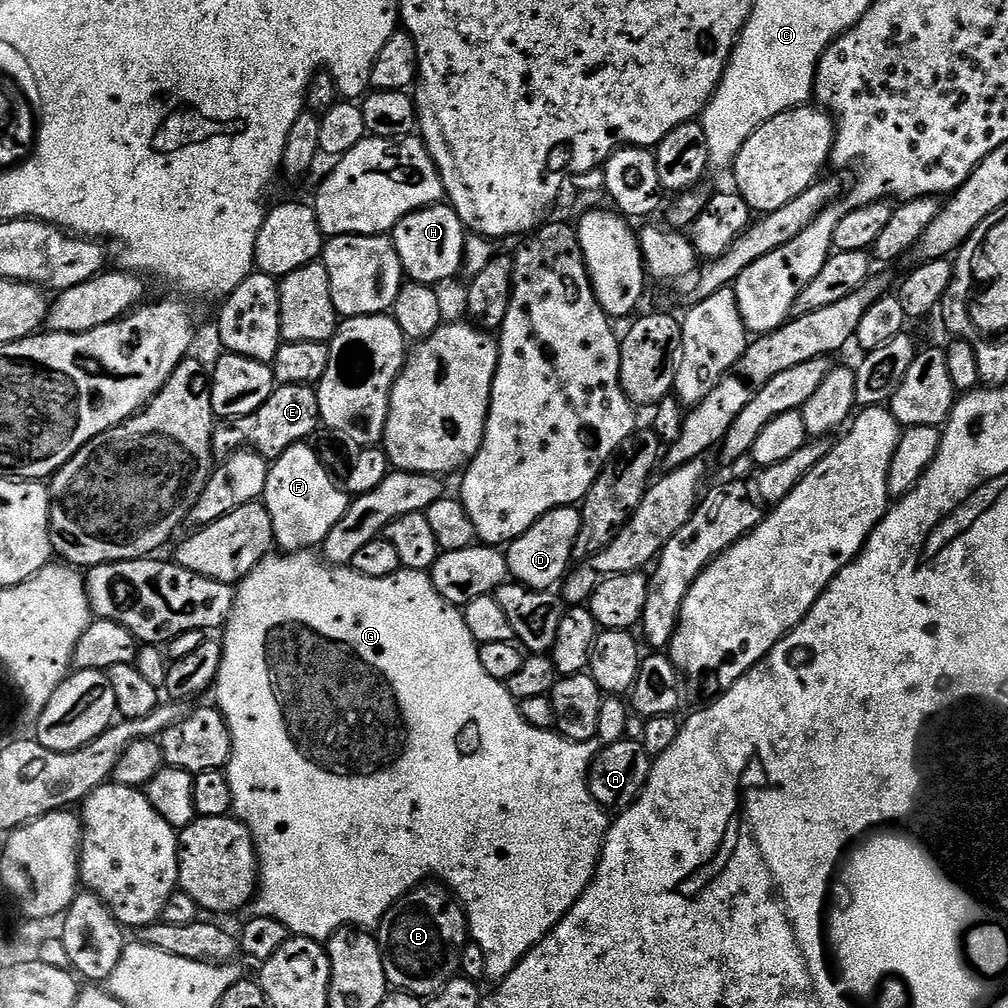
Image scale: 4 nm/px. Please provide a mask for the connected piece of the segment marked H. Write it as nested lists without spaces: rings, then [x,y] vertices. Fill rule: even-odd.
[[[447,203],[431,204],[428,208],[406,214],[406,218],[402,218],[402,222],[392,229],[390,239],[409,281],[440,286],[443,280],[452,280],[456,275],[461,275],[466,229],[456,211]]]

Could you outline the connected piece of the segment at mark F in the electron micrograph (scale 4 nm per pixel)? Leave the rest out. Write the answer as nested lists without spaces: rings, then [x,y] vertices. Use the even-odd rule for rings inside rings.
[[[305,442],[290,446],[286,454],[271,461],[266,478],[262,503],[270,514],[275,547],[284,554],[306,552],[323,545],[330,530],[342,522],[350,503],[349,493],[332,481],[327,466],[310,445]]]

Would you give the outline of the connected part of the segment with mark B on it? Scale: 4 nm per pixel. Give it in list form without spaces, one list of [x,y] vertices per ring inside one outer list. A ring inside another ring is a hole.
[[[417,883],[396,906],[381,918],[374,935],[380,944],[382,966],[393,989],[410,996],[437,996],[457,975],[460,951],[469,939],[464,906],[443,883]]]

